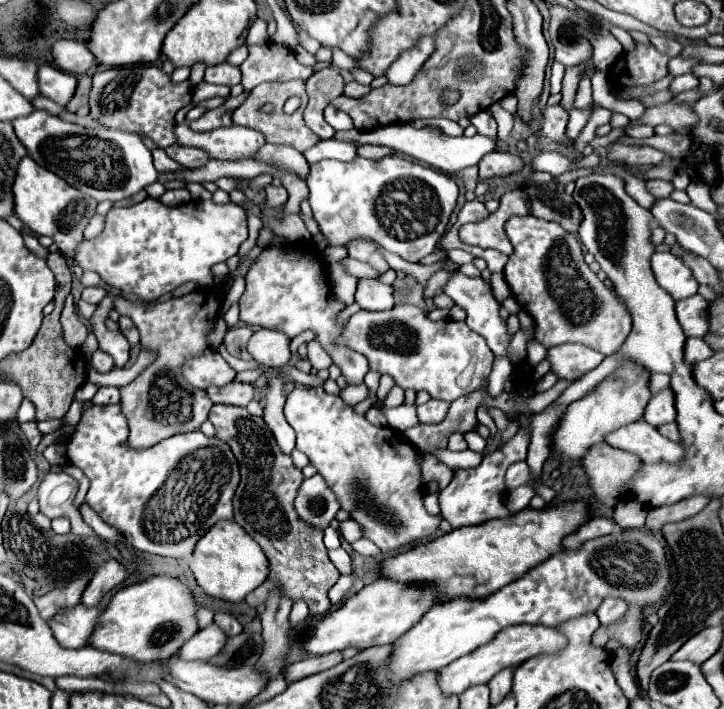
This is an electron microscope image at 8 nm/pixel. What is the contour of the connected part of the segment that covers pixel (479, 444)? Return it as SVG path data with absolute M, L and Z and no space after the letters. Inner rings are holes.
M475 430L466 432L464 434L464 438L471 450L479 453L482 453L484 451L484 446L486 446L486 440L481 438L481 436L479 436L477 432L475 432Z

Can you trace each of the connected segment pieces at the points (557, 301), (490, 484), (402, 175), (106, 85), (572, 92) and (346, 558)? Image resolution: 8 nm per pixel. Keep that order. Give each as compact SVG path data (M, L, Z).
M535 216L509 218L505 232L513 244L513 254L505 266L505 280L513 298L533 318L535 340L545 348L577 342L603 352L603 356L617 352L633 326L629 310L585 264L577 236L565 232L555 222Z
M519 428L519 432L499 450L485 454L483 462L477 468L469 470L455 470L455 476L451 484L439 492L439 504L441 504L441 514L447 522L451 522L453 528L463 528L463 526L475 526L489 522L493 518L509 518L513 512L505 508L505 472L509 464L515 464L517 460L525 460L529 448L529 432L525 428Z
M393 154L375 162L365 158L355 158L353 162L321 160L311 166L311 172L307 176L307 186L309 186L309 204L313 208L313 216L321 232L327 236L329 246L343 246L349 240L363 236L375 240L385 250L399 254L407 262L419 262L437 248L437 242L443 236L449 216L457 206L459 198L459 186L451 176L431 166Z
M121 66L97 72L93 76L93 88L89 96L91 116L107 126L125 132L145 134L159 148L167 148L177 142L175 136L175 112L187 106L193 98L193 86L189 80L173 82L169 74L165 74L159 66Z
M579 66L566 68L562 81L562 98L560 101L561 106L566 110L570 111L573 108L580 78L581 71Z
M342 547L328 550L328 556L341 575L347 575L352 572L351 557Z

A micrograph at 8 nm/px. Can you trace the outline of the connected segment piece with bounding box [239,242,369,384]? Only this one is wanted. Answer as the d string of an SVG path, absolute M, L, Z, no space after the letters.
M305 242L299 248L267 248L247 272L245 284L247 288L239 300L243 324L279 330L285 332L289 338L305 330L315 330L317 340L321 342L325 352L333 358L333 362L341 368L347 382L349 384L363 382L363 376L369 372L365 356L361 356L351 348L333 346L333 340L337 338L337 334L341 334L341 326L335 324L335 316L343 310L343 304L339 304L333 298L329 274L325 274L323 264L319 262L319 252L311 242Z

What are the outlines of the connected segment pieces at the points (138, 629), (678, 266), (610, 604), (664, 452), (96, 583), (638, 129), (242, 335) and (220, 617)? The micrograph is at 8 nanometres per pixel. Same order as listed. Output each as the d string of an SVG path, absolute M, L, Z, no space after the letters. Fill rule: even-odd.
M153 576L145 582L123 586L111 598L97 620L97 630L89 636L93 648L105 648L105 652L117 652L129 660L165 660L177 652L195 632L197 602L183 582L169 576Z
M655 252L651 256L651 270L657 284L667 290L673 300L683 300L697 294L699 284L695 282L691 270L671 252Z
M605 598L601 602L601 606L597 608L597 616L599 616L599 622L601 624L611 624L615 620L619 620L623 614L627 612L627 604L623 600L617 600L617 598Z
M637 420L611 432L605 436L605 442L613 448L621 448L637 454L641 460L655 462L679 462L683 458L683 450L677 442L661 436L657 428L647 424L645 420Z
M109 560L109 564L101 564L101 568L97 568L95 576L83 592L81 602L85 606L97 606L103 594L115 586L119 586L119 562Z
M631 126L631 128L627 128L625 134L631 136L631 138L641 140L641 138L651 138L651 136L655 136L655 128L653 128L653 126Z
M249 326L229 328L229 332L227 332L227 336L225 336L225 346L227 346L227 350L229 350L233 356L237 356L237 358L241 358L241 360L245 360L245 362L251 362L253 358L251 358L251 354L247 352L247 342L249 342L251 334L253 334L253 330L251 330Z
M217 612L215 614L215 624L225 632L225 636L227 638L231 638L231 636L237 636L237 634L241 634L241 624L237 622L237 618L233 618L231 614L223 614L223 612Z

